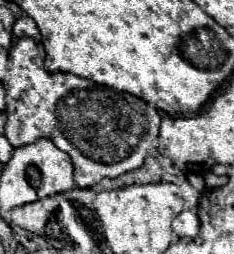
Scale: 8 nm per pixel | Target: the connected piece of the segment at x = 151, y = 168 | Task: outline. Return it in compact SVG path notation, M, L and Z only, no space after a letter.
M149 157L143 167L117 177L113 181L113 187L115 185L123 187L123 185L131 185L131 183L159 183L161 179L163 179L163 167L159 165L159 161L155 157Z

